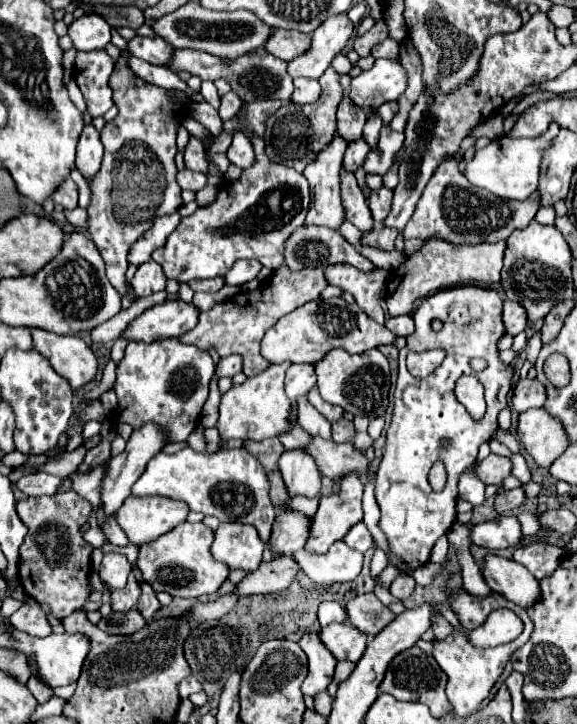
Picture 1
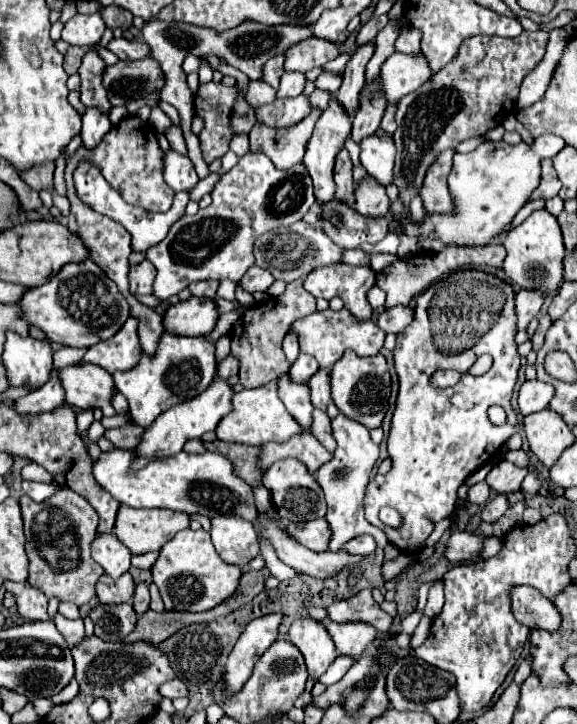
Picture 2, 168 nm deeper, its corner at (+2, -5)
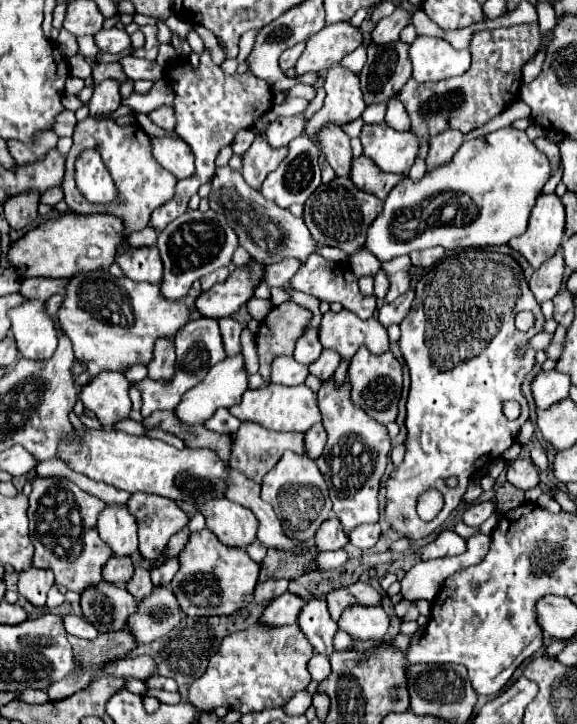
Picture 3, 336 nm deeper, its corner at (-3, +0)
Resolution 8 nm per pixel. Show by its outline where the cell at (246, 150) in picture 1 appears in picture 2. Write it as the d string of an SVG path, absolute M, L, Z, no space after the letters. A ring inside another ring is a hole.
M235 134L233 140L231 140L231 150L237 154L237 156L243 156L249 152L249 138L247 134Z

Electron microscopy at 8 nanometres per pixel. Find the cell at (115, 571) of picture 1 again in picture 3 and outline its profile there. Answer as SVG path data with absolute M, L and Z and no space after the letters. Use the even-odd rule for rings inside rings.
M106 505L98 517L98 533L118 559L130 557L138 551L136 521L124 505Z

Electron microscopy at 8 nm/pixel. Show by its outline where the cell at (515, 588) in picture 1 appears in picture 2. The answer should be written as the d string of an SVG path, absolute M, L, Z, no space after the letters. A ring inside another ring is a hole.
M517 586L511 590L513 600L513 614L519 622L523 622L527 628L539 628L539 630L559 630L561 626L561 614L557 606L545 598L541 592L529 588L529 586Z

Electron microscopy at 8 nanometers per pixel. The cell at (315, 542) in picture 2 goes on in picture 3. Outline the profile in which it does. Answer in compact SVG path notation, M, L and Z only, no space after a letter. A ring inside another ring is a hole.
M338 519L324 521L324 525L320 525L320 529L316 531L314 539L316 539L316 547L320 551L336 551L348 543L348 537L344 535Z

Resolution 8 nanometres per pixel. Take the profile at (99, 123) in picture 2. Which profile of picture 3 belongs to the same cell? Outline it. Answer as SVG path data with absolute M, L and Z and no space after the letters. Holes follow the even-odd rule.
M104 81L104 83L96 85L94 95L88 101L90 117L104 119L104 117L112 115L120 107L120 93L118 93L118 89L120 89L120 85L116 85L116 81Z

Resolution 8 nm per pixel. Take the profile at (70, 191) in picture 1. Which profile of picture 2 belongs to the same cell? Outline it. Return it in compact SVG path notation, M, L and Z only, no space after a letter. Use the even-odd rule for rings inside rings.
M47 162L47 166L35 166L35 170L27 170L27 174L21 174L21 178L35 192L41 192L43 188L51 188L53 186L53 170L55 170L55 164Z

